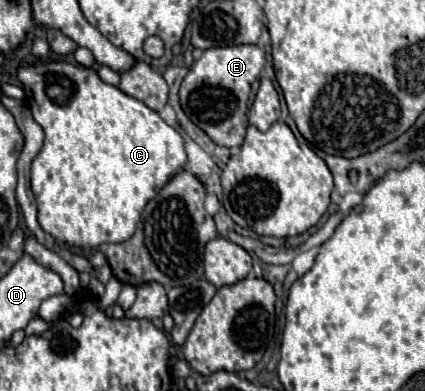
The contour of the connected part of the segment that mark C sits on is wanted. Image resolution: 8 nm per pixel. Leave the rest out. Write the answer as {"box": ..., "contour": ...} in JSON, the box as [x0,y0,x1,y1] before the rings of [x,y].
{"box":[20,61,186,251],"contour":[[[50,61],[50,63],[38,65],[38,67],[22,69],[20,71],[20,81],[24,85],[26,103],[30,105],[32,117],[44,129],[44,145],[38,151],[38,155],[34,157],[32,169],[30,169],[30,173],[32,173],[32,191],[34,191],[36,205],[38,205],[38,223],[40,223],[40,227],[46,233],[50,233],[54,239],[58,239],[58,241],[62,241],[62,243],[66,243],[70,247],[84,249],[84,251],[90,251],[90,249],[98,247],[100,243],[122,243],[122,241],[130,239],[134,229],[136,229],[136,223],[140,219],[140,213],[146,207],[146,203],[164,187],[164,183],[174,173],[178,173],[178,169],[182,169],[186,165],[186,151],[184,151],[184,145],[182,145],[180,131],[166,125],[164,119],[156,111],[146,107],[140,99],[134,99],[134,97],[122,93],[118,87],[104,83],[94,67],[72,65],[72,63],[66,63],[66,61]]]}

